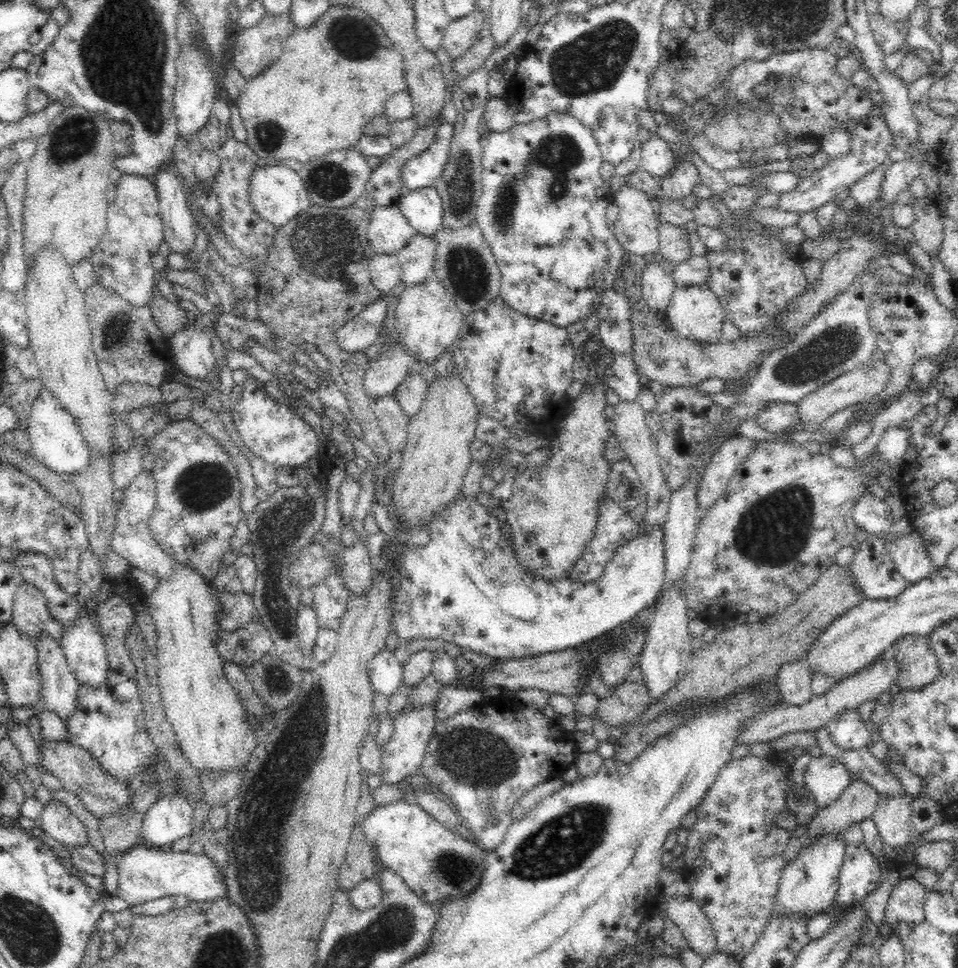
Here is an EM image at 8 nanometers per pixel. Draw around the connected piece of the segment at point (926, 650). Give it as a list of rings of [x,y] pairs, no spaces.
[[[908,635],[900,637],[885,653],[894,657],[900,672],[897,684],[900,691],[918,690],[934,683],[940,674],[937,654],[930,646],[927,636]]]

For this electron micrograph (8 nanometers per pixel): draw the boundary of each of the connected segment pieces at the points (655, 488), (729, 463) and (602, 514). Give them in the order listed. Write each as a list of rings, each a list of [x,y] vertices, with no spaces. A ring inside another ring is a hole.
[[[620,401],[614,405],[614,417],[610,419],[612,432],[624,451],[628,461],[634,466],[640,480],[644,483],[647,496],[647,510],[645,514],[646,524],[662,524],[667,517],[671,503],[671,488],[665,481],[664,472],[661,468],[661,457],[657,447],[657,438],[651,434],[646,426],[646,415],[638,402]]]
[[[736,435],[722,443],[712,455],[706,472],[702,474],[697,488],[697,501],[700,509],[706,511],[722,496],[728,481],[738,466],[754,452],[753,448],[760,442],[746,436]]]
[[[609,496],[600,499],[600,508],[598,508],[598,522],[596,522],[594,537],[584,548],[584,552],[576,561],[576,564],[570,569],[566,577],[581,582],[589,583],[602,576],[606,564],[612,560],[612,556],[627,544],[632,538],[639,536],[639,525],[623,508],[620,508]]]

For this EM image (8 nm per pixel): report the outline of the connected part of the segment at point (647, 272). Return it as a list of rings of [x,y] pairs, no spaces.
[[[658,261],[647,263],[642,270],[642,298],[651,309],[666,310],[672,300],[675,288],[671,273],[664,271]]]

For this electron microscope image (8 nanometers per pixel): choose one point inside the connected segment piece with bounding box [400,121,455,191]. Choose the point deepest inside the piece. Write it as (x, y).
(422, 171)

